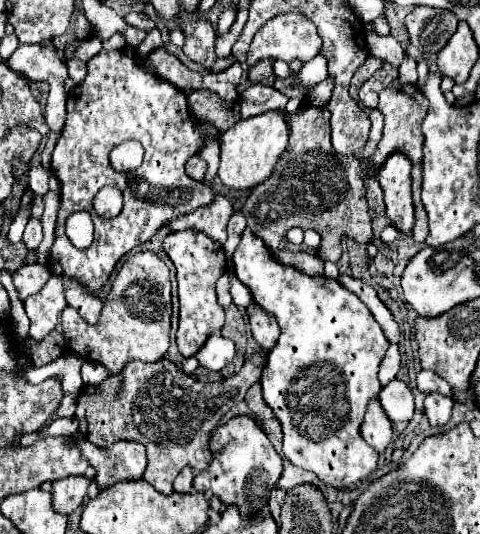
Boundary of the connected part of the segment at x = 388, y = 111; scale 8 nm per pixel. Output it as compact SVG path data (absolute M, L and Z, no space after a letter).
M399 81L389 83L381 93L379 93L379 111L385 115L385 127L383 127L383 137L379 141L377 153L371 159L375 163L375 167L381 167L383 161L393 153L393 151L401 151L407 157L411 157L411 161L415 165L421 163L423 159L423 131L421 131L421 123L427 117L427 97L413 87L403 87Z

